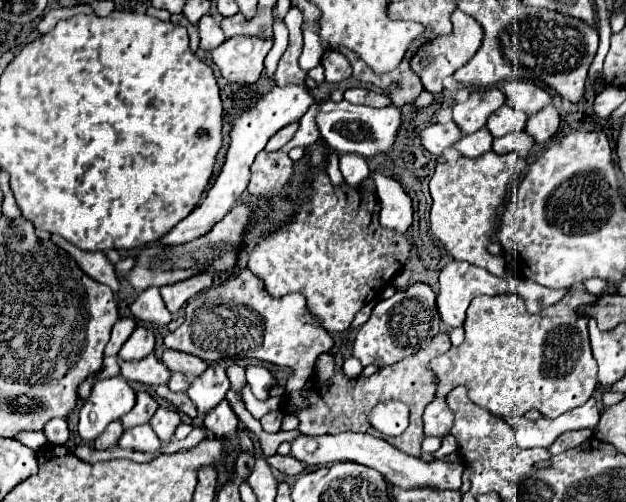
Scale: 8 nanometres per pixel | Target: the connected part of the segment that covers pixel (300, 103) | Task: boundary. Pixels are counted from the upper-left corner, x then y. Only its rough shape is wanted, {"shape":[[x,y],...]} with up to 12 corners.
{"shape":[[297,85],[273,87],[231,129],[205,201],[161,245],[205,235],[247,189],[269,137],[315,103]]}

